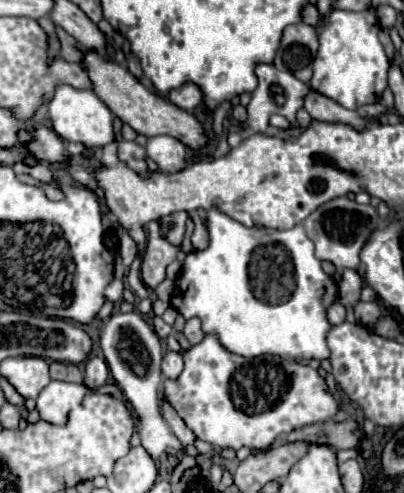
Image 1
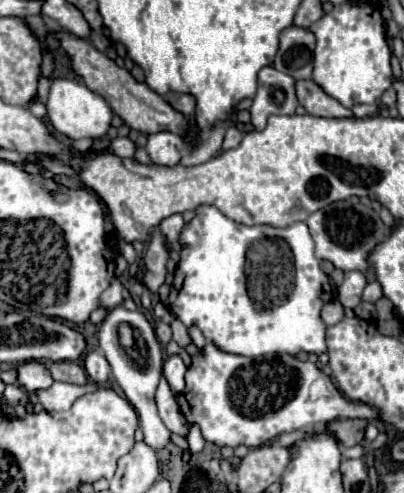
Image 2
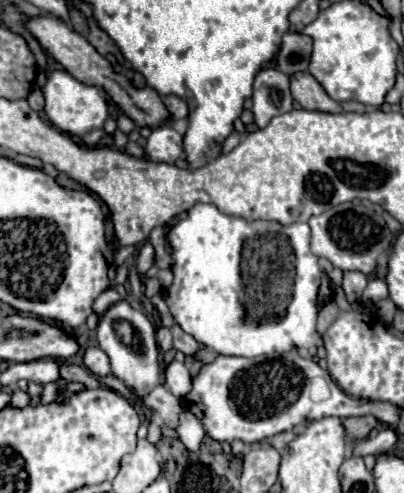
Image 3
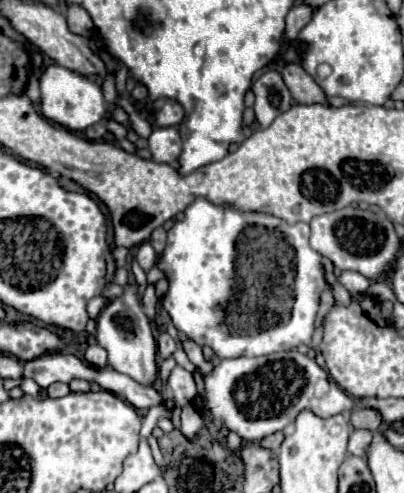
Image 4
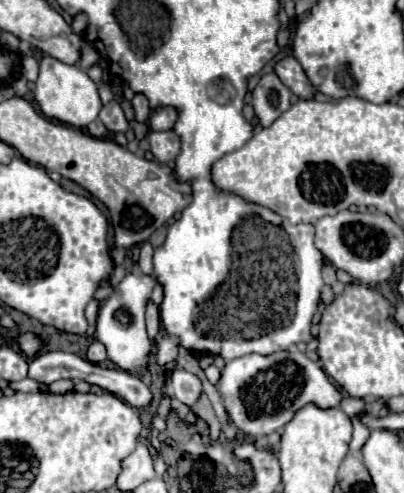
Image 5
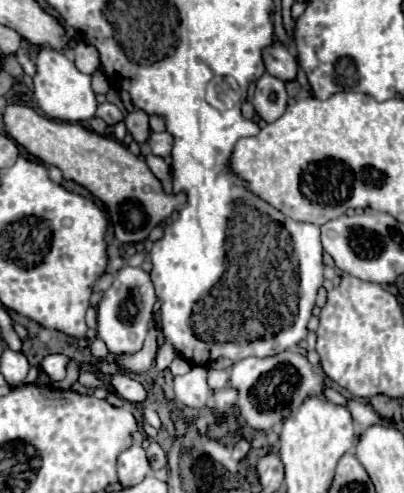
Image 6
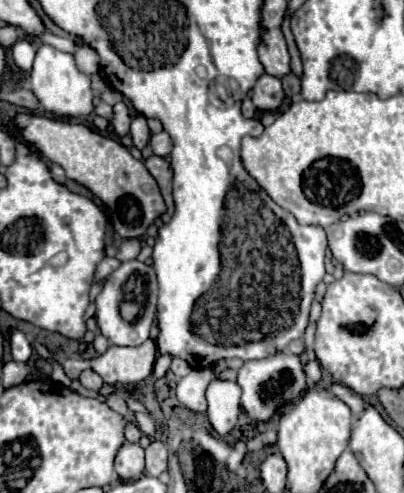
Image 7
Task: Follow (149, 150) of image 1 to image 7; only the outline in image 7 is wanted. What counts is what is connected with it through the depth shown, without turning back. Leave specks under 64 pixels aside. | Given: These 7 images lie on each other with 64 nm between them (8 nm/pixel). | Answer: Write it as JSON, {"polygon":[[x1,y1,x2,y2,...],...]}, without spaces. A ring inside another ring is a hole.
{"polygon":[[166,132,152,134,150,146,152,146,152,150,154,150,156,156,168,156,172,152,172,138]]}

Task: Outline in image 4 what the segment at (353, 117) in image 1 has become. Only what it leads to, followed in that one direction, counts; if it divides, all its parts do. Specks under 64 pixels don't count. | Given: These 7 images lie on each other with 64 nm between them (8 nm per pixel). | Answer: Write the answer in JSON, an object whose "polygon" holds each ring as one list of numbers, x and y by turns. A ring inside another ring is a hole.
{"polygon":[[290,62,286,64,282,70,280,70,282,78,284,78,284,84,288,86,292,98,298,102,298,104,314,104,314,102,326,102,326,96,324,92,320,90,320,86,304,72,304,68,296,62]]}

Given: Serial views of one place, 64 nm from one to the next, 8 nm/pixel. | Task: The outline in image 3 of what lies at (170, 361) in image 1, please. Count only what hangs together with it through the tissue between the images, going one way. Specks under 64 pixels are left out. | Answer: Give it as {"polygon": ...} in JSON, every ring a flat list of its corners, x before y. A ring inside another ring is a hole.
{"polygon":[[172,362,166,368,166,386,176,398,184,398,192,390,192,376,182,362]]}

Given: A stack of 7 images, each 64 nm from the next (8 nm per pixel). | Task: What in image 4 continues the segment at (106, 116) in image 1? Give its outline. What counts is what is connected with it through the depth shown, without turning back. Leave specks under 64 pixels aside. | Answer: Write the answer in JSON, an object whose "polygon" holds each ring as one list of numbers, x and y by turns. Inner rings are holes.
{"polygon":[[50,64,42,72,42,76,40,76,40,104,42,104,42,114,48,120,62,124,64,128,68,128,72,132,82,132,88,126,100,122,106,112,106,104,104,104,100,86,94,80,90,80,88,76,68,70,60,64]]}

